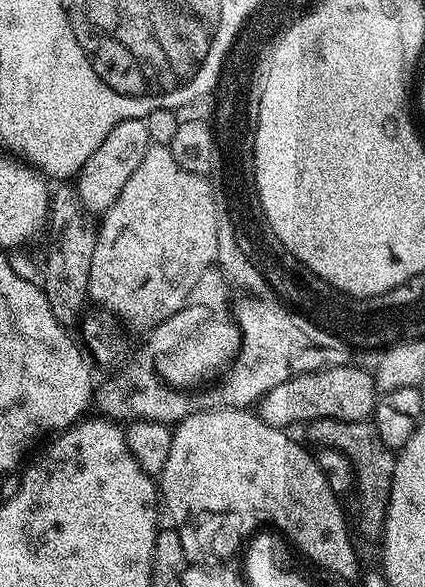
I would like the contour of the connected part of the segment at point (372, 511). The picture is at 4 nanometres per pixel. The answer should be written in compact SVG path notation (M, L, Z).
M315 418L313 422L305 427L305 430L307 436L315 442L315 447L339 450L350 461L350 465L354 468L356 491L358 490L358 522L362 525L362 534L366 538L381 539L384 520L388 512L388 500L392 492L395 451L386 447L384 440L380 440L376 428L369 421L349 422L348 420L336 420L335 418Z

